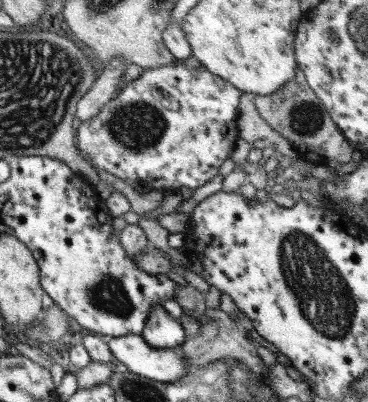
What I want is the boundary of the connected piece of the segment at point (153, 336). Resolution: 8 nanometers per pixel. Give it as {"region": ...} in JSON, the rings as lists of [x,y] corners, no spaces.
{"region":[[[155,304],[154,313],[147,321],[143,336],[151,346],[163,349],[182,346],[186,340],[185,327],[179,320],[173,319],[163,304]]]}

